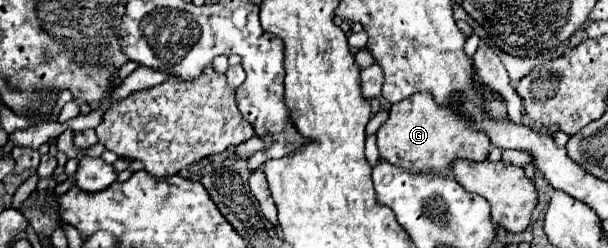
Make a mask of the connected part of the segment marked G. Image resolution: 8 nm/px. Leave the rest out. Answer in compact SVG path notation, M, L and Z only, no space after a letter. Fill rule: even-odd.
M419 91L391 107L387 123L377 133L377 147L381 159L409 173L449 175L451 163L455 159L485 161L491 149L491 141L485 133L471 129L449 107L439 107L431 93Z

